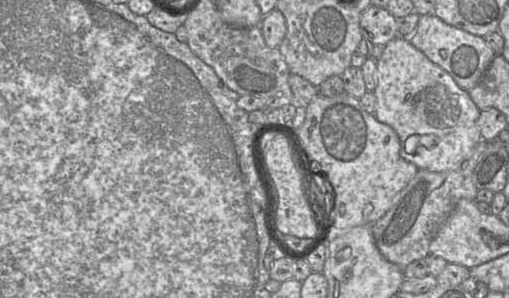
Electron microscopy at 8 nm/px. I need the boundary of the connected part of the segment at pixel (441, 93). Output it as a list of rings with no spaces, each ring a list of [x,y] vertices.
[[[398,35],[385,45],[377,60],[374,116],[397,133],[403,159],[418,169],[434,172],[454,170],[481,141],[478,128],[481,111],[468,92],[415,48],[409,38]]]

